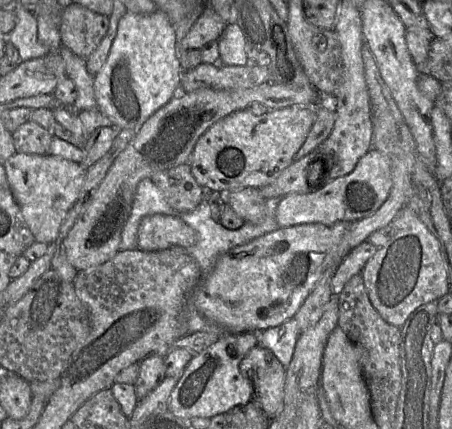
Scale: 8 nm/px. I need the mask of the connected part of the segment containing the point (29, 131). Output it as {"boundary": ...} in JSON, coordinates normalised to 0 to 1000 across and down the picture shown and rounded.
{"boundary":[[[66,280],[27,310],[35,357],[53,359],[111,359],[108,347],[117,319],[117,303],[100,301]]]}

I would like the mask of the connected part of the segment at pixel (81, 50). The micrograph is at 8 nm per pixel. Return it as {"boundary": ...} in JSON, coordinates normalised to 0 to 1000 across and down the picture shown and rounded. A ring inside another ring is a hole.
{"boundary":[[[146,7],[135,28],[135,107],[192,138],[219,107],[241,65],[232,37],[168,7]]]}

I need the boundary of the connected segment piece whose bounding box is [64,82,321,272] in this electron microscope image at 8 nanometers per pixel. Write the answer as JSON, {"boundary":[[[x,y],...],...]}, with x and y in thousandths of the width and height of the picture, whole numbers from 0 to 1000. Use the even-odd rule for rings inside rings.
{"boundary":[[[588,191],[524,210],[442,205],[405,214],[398,207],[305,301],[190,473],[142,559],[150,611],[175,634],[215,622],[250,601],[265,583],[270,538],[290,499],[308,424],[350,399],[416,380],[438,324],[487,275],[540,256],[558,238],[580,240],[597,254],[648,247],[697,252],[708,221],[695,203],[648,203],[615,191]]]}

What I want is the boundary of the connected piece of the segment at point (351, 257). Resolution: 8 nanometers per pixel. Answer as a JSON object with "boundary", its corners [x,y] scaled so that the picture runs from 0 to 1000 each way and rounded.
{"boundary":[[[808,562],[781,578],[752,611],[735,650],[735,683],[748,690],[763,662],[799,636],[812,608],[830,592],[834,576]]]}

